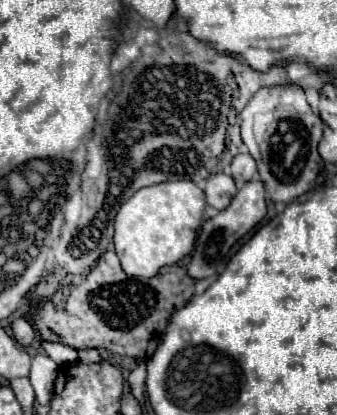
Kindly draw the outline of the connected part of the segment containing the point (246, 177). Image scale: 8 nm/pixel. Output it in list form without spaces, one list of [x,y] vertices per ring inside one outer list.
[[[241,152],[233,158],[231,172],[233,172],[233,180],[235,180],[237,188],[241,188],[245,182],[249,182],[257,176],[257,164],[255,164],[253,156],[249,156],[249,152]]]

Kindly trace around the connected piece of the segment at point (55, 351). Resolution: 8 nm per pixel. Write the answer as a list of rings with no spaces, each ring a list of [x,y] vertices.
[[[41,340],[41,348],[43,348],[45,354],[47,354],[51,360],[55,360],[59,366],[73,364],[73,362],[77,360],[77,350],[65,346],[65,344],[51,344],[51,342],[43,342],[43,340]]]

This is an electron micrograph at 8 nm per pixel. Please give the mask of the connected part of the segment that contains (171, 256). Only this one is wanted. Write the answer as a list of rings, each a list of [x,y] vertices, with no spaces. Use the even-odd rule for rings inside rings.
[[[191,180],[163,182],[135,192],[117,212],[115,218],[115,252],[129,276],[151,278],[161,266],[177,264],[193,250],[197,232],[203,222],[205,194]]]

